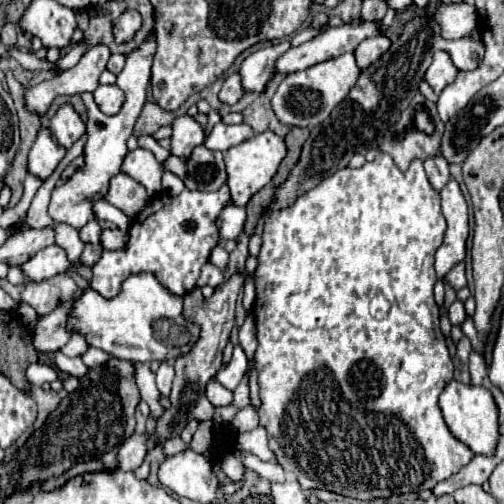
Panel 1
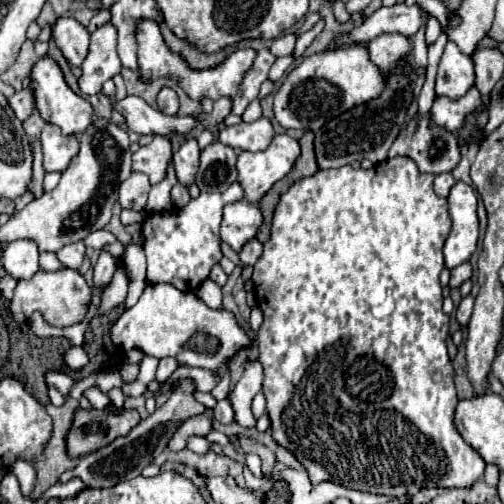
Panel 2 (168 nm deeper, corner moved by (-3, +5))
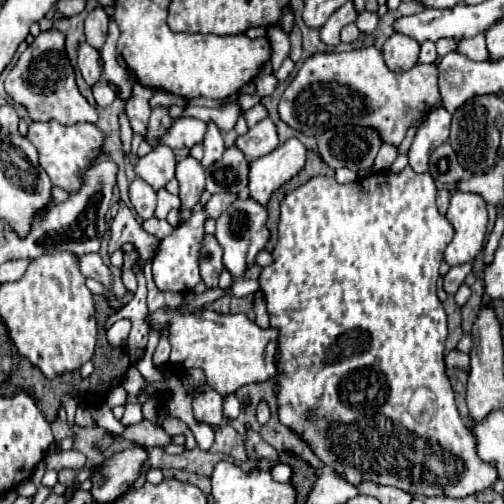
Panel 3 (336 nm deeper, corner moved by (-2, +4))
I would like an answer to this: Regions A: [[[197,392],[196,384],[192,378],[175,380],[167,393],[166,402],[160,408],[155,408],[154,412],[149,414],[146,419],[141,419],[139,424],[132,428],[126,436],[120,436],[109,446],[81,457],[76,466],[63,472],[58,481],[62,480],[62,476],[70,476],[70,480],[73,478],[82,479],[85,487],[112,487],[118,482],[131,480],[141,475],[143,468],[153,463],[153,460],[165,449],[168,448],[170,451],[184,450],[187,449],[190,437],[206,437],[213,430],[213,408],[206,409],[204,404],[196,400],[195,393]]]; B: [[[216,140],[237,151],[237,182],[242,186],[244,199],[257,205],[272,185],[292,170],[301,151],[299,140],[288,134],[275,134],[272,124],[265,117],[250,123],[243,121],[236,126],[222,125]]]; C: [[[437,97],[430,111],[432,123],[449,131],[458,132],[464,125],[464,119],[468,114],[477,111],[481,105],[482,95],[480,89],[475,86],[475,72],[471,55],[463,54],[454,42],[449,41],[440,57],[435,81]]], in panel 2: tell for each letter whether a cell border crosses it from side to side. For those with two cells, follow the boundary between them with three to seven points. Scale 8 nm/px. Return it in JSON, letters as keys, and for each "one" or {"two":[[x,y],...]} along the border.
{"A":{"two":[[207,409],[198,415],[186,419],[167,442],[168,447]]},"B":{"two":[[275,134],[269,141],[269,144],[263,149],[257,151],[244,149],[237,153]]},"C":{"two":[[474,85],[457,98],[451,98],[447,95],[437,96]]}}

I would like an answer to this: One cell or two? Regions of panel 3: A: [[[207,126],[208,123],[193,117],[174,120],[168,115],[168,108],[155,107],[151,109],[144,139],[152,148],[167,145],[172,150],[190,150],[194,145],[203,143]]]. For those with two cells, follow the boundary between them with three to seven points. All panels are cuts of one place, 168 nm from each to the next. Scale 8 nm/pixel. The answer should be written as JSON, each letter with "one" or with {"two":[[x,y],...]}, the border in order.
{"A":{"two":[[174,120],[159,140],[160,144]]}}

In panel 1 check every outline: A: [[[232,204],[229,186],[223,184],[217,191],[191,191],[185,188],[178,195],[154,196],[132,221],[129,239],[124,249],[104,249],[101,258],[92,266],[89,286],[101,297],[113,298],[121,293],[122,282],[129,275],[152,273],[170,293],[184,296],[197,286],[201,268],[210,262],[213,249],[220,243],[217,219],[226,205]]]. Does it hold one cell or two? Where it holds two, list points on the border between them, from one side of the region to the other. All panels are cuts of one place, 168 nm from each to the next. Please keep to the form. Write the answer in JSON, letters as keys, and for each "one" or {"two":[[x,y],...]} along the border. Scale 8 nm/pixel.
{"A":"one"}

